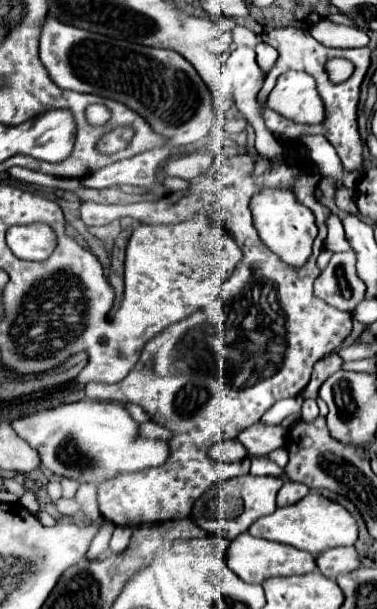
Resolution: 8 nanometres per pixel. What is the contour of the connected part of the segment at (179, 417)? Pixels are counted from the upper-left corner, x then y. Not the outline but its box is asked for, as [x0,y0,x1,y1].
[84,155,352,527]

